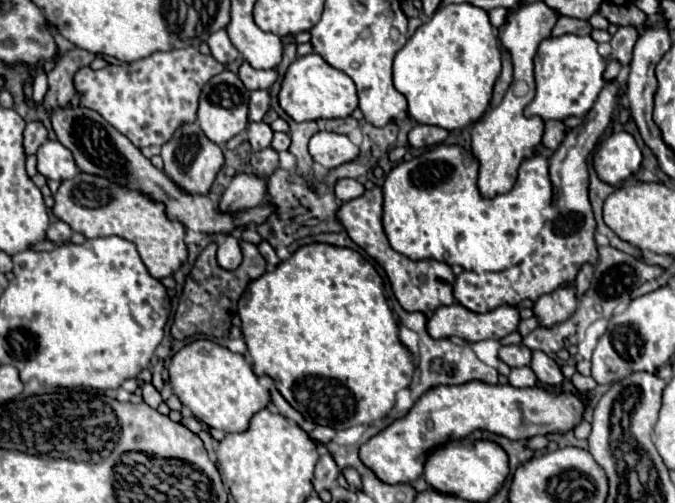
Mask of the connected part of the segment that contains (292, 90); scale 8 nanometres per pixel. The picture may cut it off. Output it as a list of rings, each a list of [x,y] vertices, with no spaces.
[[[312,52],[294,60],[284,76],[282,90],[278,94],[280,106],[296,122],[318,120],[318,118],[348,118],[358,108],[356,86],[350,76],[332,68],[320,54]]]

